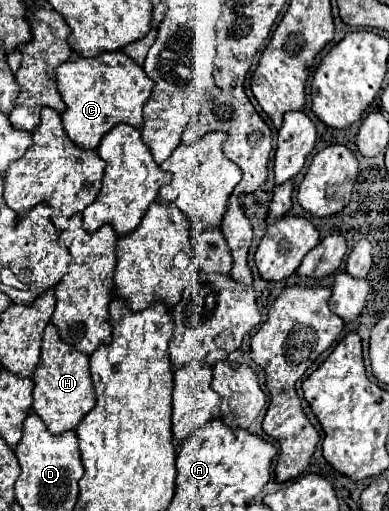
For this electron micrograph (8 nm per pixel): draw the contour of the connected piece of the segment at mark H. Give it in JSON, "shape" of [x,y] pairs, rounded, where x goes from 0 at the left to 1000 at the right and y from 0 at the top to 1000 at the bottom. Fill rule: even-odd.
{"shape":[[[126,630],[111,650],[105,673],[105,716],[85,728],[85,806],[105,814],[126,845],[172,845],[188,841],[203,822],[244,795],[244,759],[229,732],[229,697],[167,673],[147,650],[147,642]]]}

